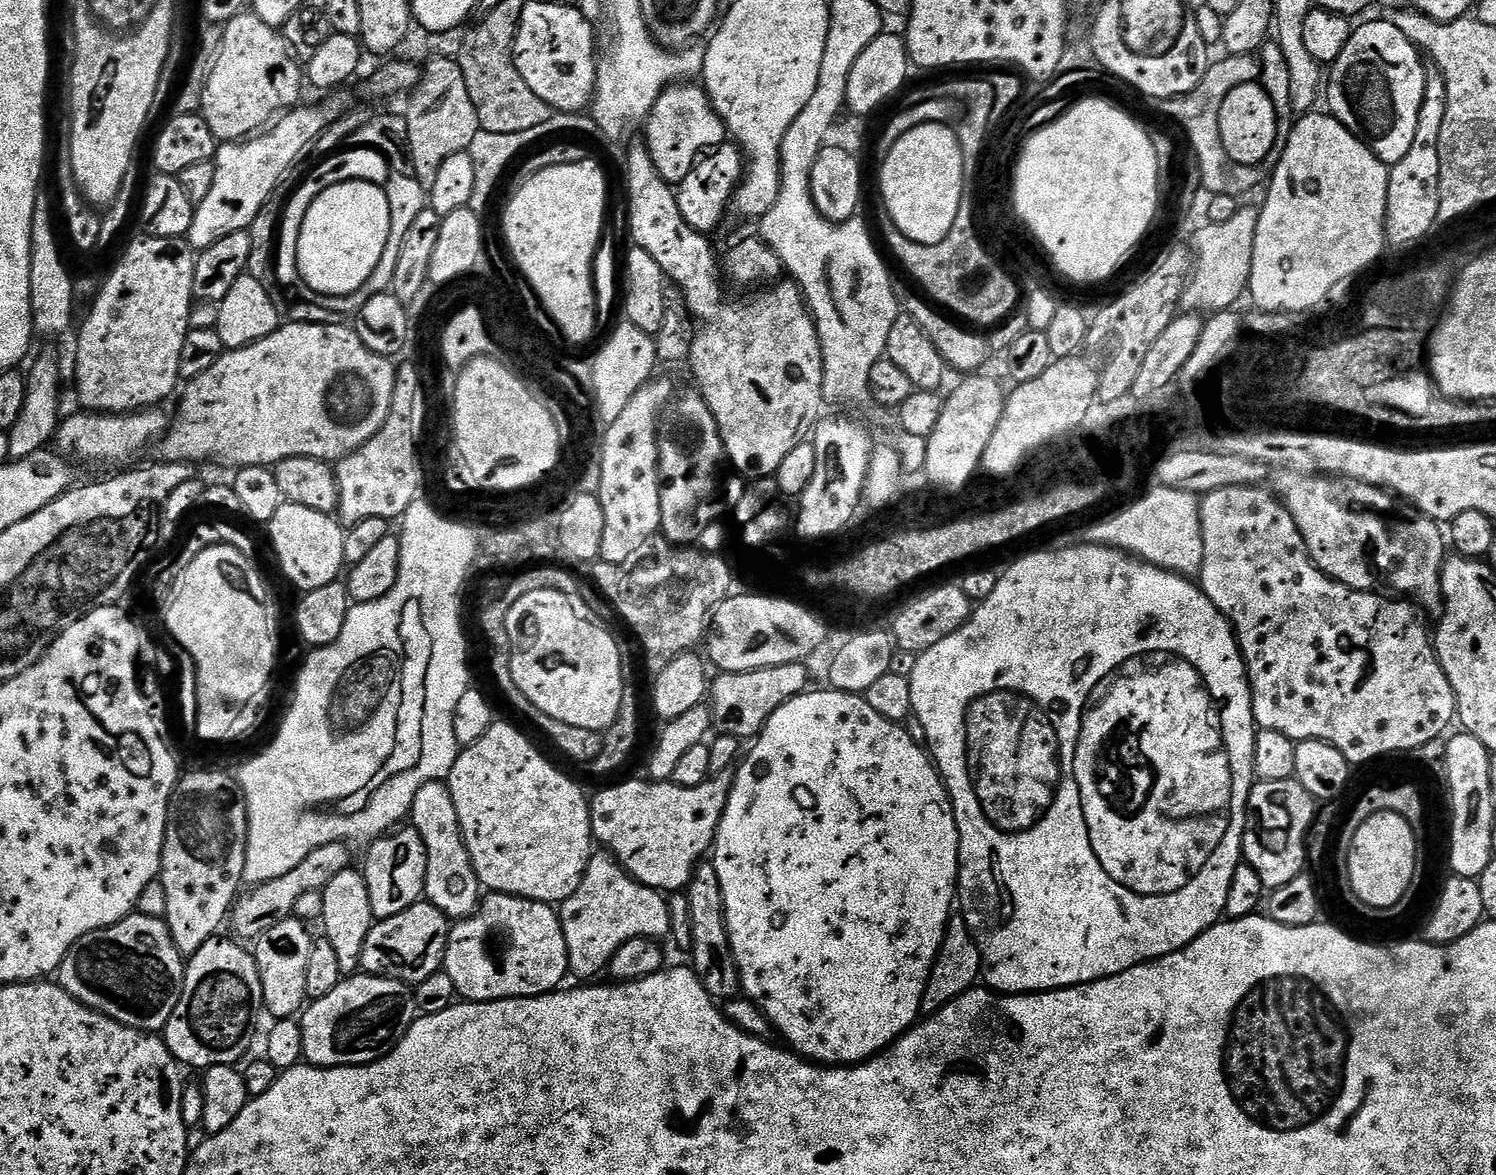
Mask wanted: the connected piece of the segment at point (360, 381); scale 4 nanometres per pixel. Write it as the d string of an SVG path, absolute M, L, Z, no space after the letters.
M289 322L281 323L272 336L260 340L257 344L247 344L244 348L234 348L225 351L224 355L206 370L195 378L187 381L188 389L180 400L180 413L176 421L171 421L167 429L168 456L171 459L179 460L186 464L199 466L203 460L217 460L220 464L229 464L232 470L249 468L250 466L275 466L279 460L285 460L291 456L309 456L329 462L339 462L349 456L354 450L358 450L374 434L378 434L380 427L386 422L388 411L392 405L392 395L396 389L397 369L392 368L393 361L386 356L379 356L370 351L358 338L358 334L351 327L343 328L340 324L329 322L323 324L294 324Z

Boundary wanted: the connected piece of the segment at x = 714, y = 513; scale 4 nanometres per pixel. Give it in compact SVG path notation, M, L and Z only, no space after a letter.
M693 394L678 400L667 413L668 433L658 440L660 532L672 544L692 546L706 526L721 523L723 516L733 511L745 494L746 484L726 463L720 427L703 396Z

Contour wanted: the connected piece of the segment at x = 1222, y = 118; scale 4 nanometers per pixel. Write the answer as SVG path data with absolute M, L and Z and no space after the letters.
M1257 83L1240 85L1230 90L1222 102L1222 108L1214 116L1214 123L1220 131L1222 146L1225 147L1229 161L1233 165L1263 165L1266 157L1272 155L1274 142L1280 136L1280 124L1276 121L1276 111L1272 96L1266 94L1266 90Z

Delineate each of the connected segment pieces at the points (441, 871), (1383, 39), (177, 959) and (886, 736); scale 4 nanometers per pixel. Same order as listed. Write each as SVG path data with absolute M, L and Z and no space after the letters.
M435 780L414 794L411 820L411 827L422 838L422 846L426 850L424 896L427 903L433 904L452 922L471 916L481 899L482 885L472 869L470 854L464 845L458 822L458 810L454 810L454 798L450 798L447 783Z
M1391 19L1372 20L1353 27L1346 50L1326 76L1327 111L1350 130L1386 165L1406 158L1418 131L1418 114L1426 94L1428 72L1422 53L1392 24Z
M133 914L116 924L86 934L66 954L58 969L58 983L79 1004L100 1012L127 1028L149 1034L159 1033L178 1006L180 987L184 984L185 957L174 946L167 923L161 918Z
M805 690L801 696L778 706L764 723L760 735L751 741L748 757L746 752L739 761L726 810L716 831L716 843L710 849L710 862L718 870L728 945L732 947L732 957L740 972L743 995L760 1008L761 1014L778 1036L780 1032L781 1038L788 1040L784 1042L797 1056L821 1066L851 1066L863 1064L885 1048L891 1048L921 1019L920 1003L924 1001L930 970L958 900L960 839L948 788L921 741L909 734L903 723L882 718L863 695L812 691Z

